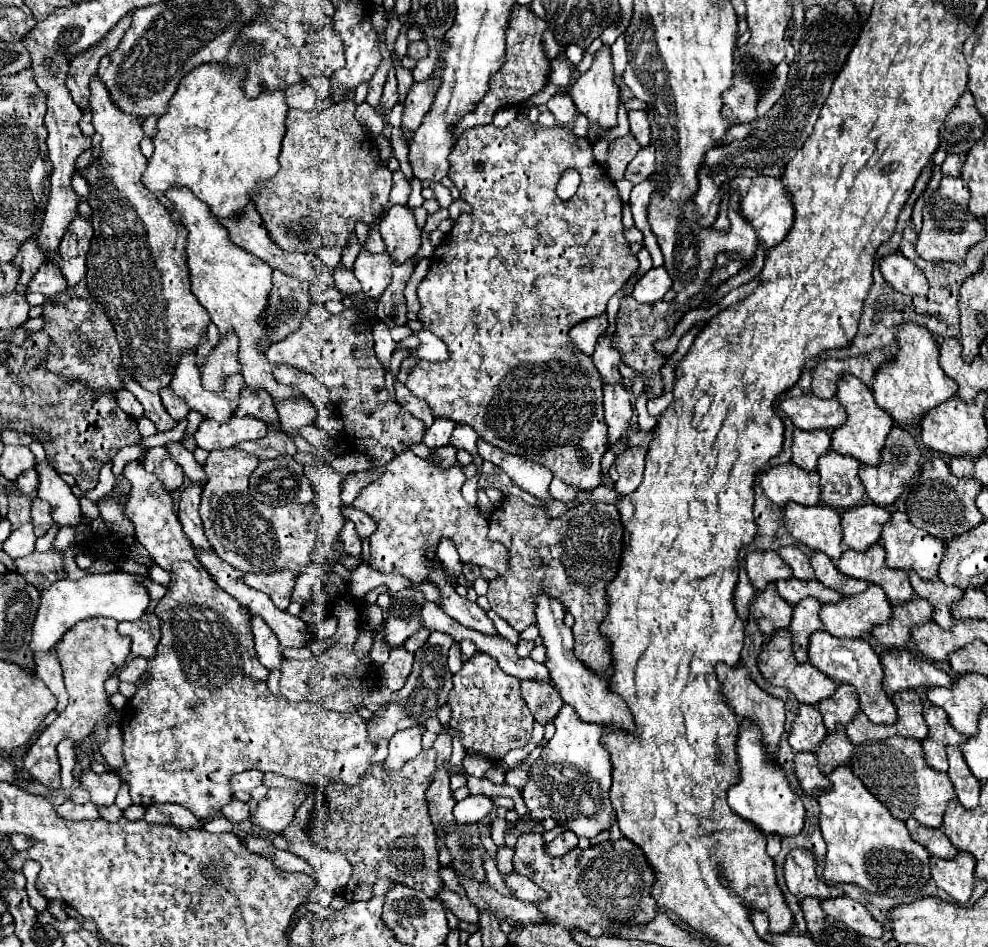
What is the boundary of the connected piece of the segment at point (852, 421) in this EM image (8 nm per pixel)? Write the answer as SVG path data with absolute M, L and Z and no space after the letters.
M843 375L839 379L839 383L837 383L837 395L835 397L845 407L847 421L841 427L837 427L837 429L831 431L831 449L837 451L837 453L841 453L841 455L851 455L857 461L867 463L867 465L877 463L881 447L885 445L885 437L891 431L891 427L893 427L891 415L887 411L883 411L883 409L877 407L871 389L861 379L857 379L853 375Z

